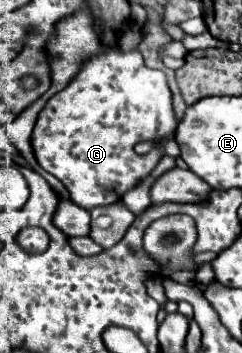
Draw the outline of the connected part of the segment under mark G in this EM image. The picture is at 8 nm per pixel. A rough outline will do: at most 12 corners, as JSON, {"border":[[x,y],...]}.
{"border":[[104,31],[32,133],[84,209],[118,201],[176,131],[162,71]]}

